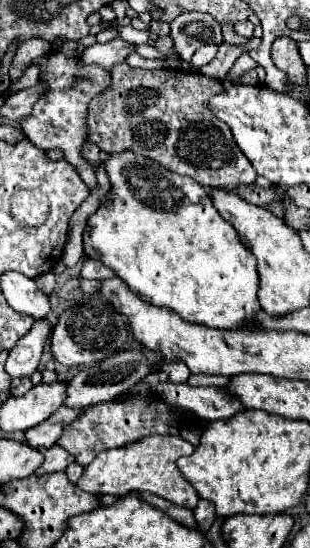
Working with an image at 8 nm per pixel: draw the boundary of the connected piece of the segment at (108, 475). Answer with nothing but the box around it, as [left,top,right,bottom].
[77,436,199,510]

